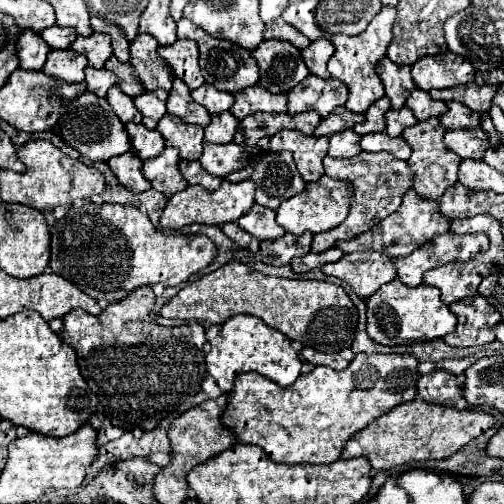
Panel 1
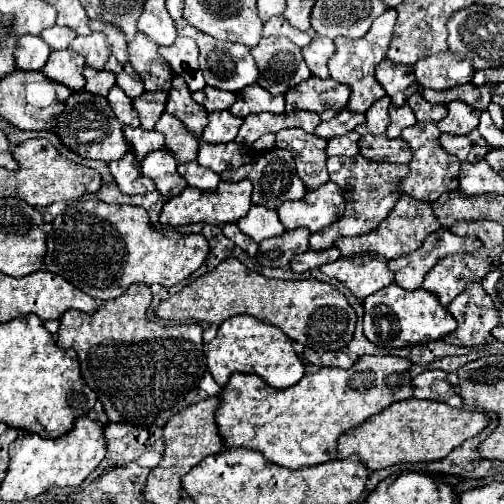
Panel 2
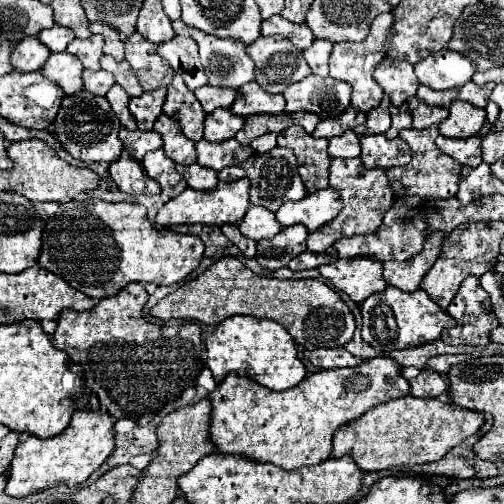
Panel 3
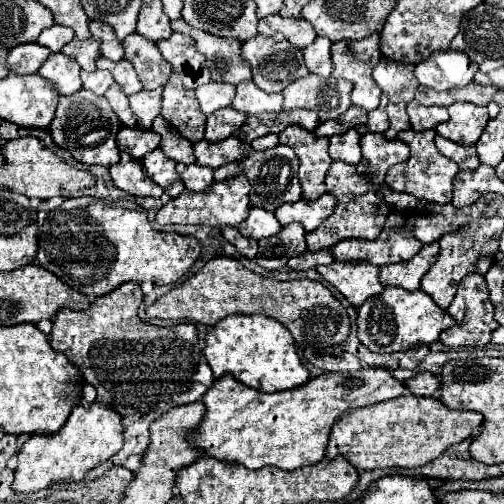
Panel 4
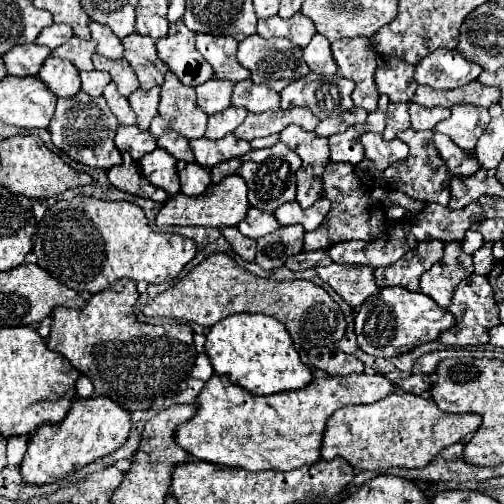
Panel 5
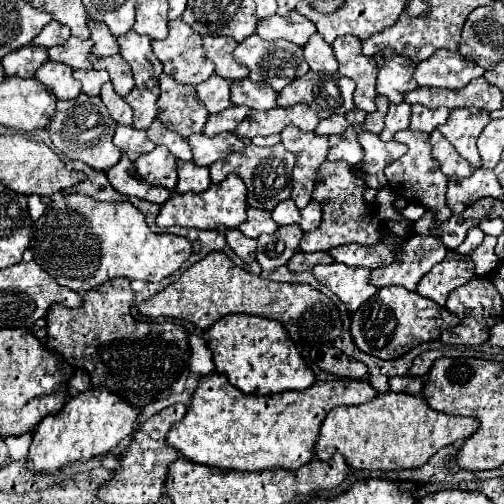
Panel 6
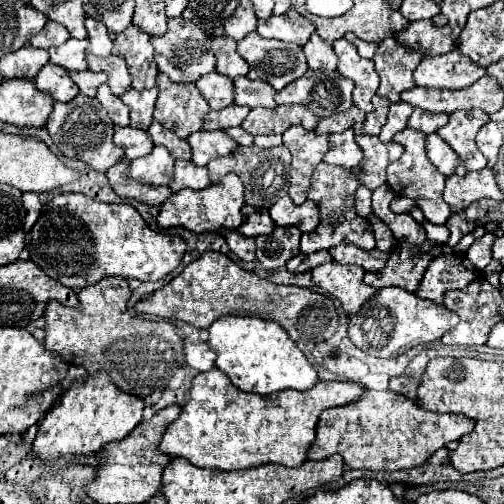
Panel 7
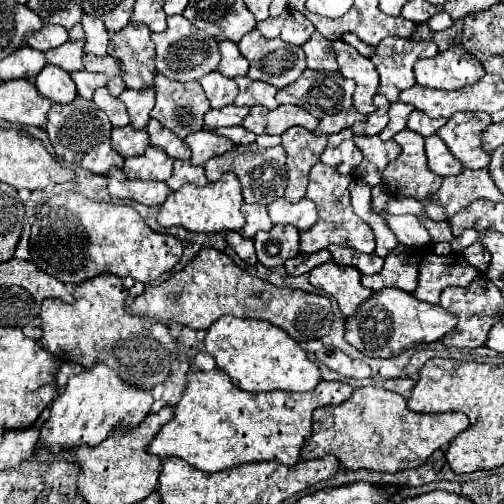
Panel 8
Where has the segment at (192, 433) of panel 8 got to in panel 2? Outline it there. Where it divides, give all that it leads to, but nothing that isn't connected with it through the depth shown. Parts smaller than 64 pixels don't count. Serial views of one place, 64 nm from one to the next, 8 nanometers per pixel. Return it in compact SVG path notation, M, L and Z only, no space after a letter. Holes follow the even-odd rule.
M362 356L352 368L320 368L314 374L306 374L298 384L288 390L274 390L262 384L252 374L232 374L228 384L218 394L220 406L216 410L218 434L224 436L226 448L250 448L260 452L266 460L296 470L302 466L318 466L336 458L338 436L346 430L362 424L368 416L380 412L392 402L412 398L412 378L408 374L410 362L396 356Z

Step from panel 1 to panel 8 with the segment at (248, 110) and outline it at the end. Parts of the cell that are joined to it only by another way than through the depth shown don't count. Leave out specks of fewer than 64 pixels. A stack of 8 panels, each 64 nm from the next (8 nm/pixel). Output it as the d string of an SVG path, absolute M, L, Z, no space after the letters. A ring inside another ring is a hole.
M240 76L236 78L236 84L240 88L234 104L236 106L266 106L266 108L276 108L276 88L266 84L266 82L254 82L248 76Z

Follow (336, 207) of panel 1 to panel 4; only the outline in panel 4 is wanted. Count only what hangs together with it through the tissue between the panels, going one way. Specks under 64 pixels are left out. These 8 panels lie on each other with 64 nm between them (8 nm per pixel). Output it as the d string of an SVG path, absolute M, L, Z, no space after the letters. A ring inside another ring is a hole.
M324 194L320 196L320 200L314 200L308 204L304 204L304 200L284 204L274 214L282 226L298 222L304 226L306 232L312 232L334 212L334 208L336 208L336 198Z

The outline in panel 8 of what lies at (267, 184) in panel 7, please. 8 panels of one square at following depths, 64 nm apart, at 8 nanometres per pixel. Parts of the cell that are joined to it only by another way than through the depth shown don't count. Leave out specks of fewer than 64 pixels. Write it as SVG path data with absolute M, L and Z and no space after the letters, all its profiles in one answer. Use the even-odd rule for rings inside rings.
M240 144L232 150L210 158L204 164L206 178L210 182L220 180L224 172L234 172L242 184L242 196L248 204L272 204L272 200L280 198L284 194L284 176L286 176L286 152L282 146L274 148L260 148L258 144Z

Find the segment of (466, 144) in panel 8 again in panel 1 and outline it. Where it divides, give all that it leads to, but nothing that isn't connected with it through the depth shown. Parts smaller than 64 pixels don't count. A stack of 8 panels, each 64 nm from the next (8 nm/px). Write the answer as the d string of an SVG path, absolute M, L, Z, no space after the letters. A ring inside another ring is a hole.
M448 102L448 112L440 118L440 124L446 130L462 130L462 128L472 128L480 124L480 114L470 110L468 106L460 102Z

